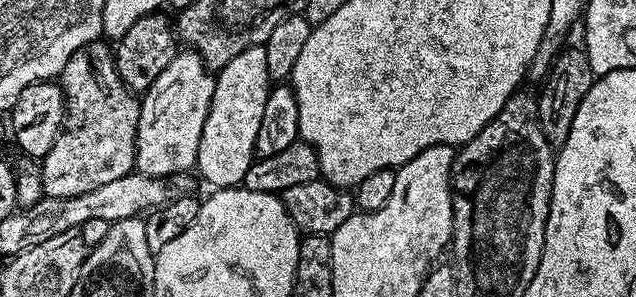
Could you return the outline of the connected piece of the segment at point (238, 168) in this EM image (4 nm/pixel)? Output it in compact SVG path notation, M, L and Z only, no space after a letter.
M255 45L230 59L226 67L215 74L216 86L210 103L210 111L206 115L206 123L202 127L202 139L198 143L198 155L195 168L216 189L231 189L243 182L246 171L256 157L256 140L258 127L262 124L262 111L266 108L266 99L270 88L270 78L266 67L266 51L263 45Z

